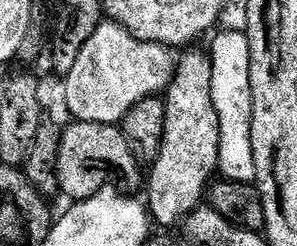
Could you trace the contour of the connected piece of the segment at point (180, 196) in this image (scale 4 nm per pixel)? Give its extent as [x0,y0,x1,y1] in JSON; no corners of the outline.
[146,49,220,229]

